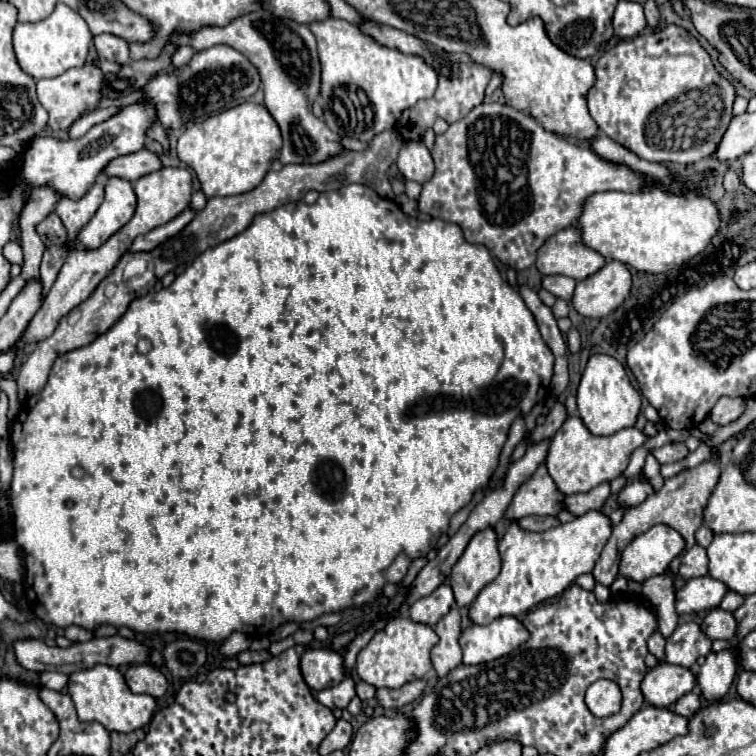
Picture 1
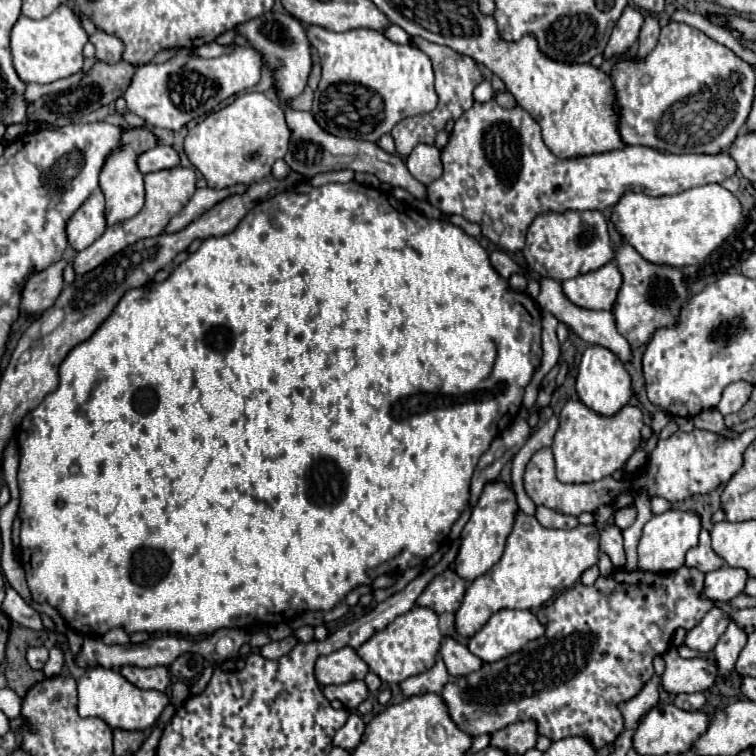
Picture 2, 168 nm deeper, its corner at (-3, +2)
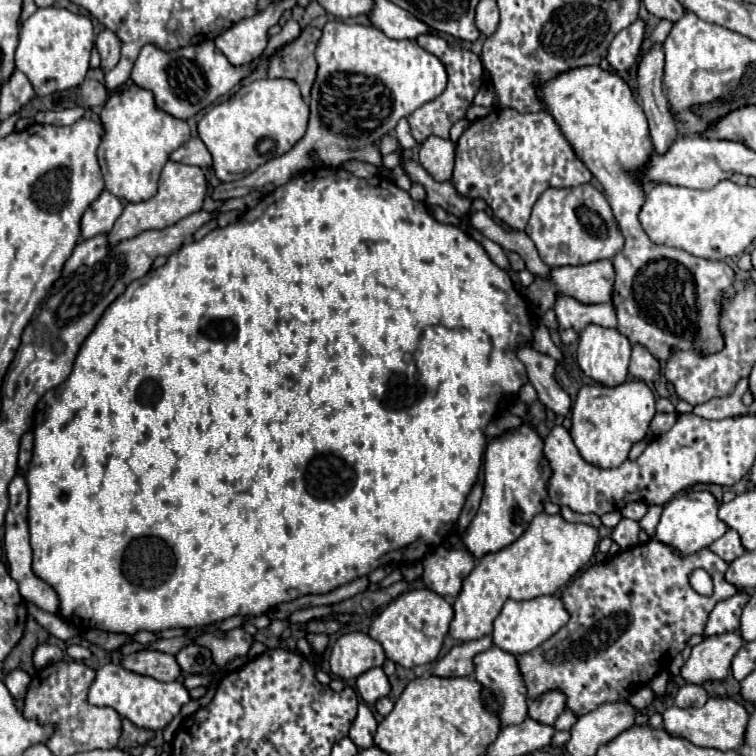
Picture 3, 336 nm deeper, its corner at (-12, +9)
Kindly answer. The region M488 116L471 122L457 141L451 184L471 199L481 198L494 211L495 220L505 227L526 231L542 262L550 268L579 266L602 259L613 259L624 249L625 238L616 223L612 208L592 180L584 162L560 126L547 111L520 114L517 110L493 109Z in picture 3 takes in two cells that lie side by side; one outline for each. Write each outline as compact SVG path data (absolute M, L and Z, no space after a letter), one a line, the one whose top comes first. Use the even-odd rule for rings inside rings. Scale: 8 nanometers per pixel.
M508 108L493 109L487 115L472 121L455 144L455 166L451 184L462 196L486 201L488 207L494 211L495 220L505 227L525 231L532 207L547 188L566 188L593 182L591 172L578 157L550 112L520 114L517 110Z
M594 181L580 184L580 186L547 188L532 207L525 231L536 246L542 262L550 268L579 266L579 264L589 264L597 260L613 259L624 249L625 244L625 238L616 223L608 199Z

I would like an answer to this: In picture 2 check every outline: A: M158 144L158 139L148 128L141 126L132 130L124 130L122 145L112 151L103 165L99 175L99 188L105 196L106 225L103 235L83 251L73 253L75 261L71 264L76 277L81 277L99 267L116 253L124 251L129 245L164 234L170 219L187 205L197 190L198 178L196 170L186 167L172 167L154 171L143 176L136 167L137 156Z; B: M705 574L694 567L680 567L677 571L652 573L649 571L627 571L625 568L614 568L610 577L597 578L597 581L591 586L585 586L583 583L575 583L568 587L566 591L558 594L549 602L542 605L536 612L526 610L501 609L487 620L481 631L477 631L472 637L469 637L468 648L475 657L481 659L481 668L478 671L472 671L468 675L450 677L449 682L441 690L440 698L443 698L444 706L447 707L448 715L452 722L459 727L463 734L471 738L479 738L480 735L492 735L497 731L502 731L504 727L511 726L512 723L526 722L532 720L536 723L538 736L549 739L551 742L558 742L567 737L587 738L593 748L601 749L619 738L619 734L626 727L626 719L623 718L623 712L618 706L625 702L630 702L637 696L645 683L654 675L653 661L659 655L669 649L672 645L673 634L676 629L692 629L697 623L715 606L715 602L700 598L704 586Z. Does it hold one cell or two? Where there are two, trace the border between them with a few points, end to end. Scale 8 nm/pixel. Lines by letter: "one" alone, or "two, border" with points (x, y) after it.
A: two, border (144, 176), (144, 197), (141, 208), (133, 216), (108, 226)
B: two, border (535, 613), (544, 627), (540, 636), (511, 654), (493, 662), (482, 662)

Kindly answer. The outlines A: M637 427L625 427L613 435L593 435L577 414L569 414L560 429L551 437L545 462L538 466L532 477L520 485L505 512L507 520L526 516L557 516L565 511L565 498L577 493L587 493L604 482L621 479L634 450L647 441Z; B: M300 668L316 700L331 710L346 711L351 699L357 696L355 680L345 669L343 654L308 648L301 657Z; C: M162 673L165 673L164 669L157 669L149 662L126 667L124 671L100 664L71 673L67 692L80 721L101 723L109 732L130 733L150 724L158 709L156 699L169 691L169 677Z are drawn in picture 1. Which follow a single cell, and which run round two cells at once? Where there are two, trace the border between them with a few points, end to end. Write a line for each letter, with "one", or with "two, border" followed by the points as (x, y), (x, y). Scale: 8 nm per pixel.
A: two, border (545, 462), (547, 473), (566, 496)
B: two, border (348, 673), (337, 684), (322, 688), (314, 693)
C: two, border (124, 671), (122, 676), (132, 691), (135, 693), (145, 693), (156, 698)

